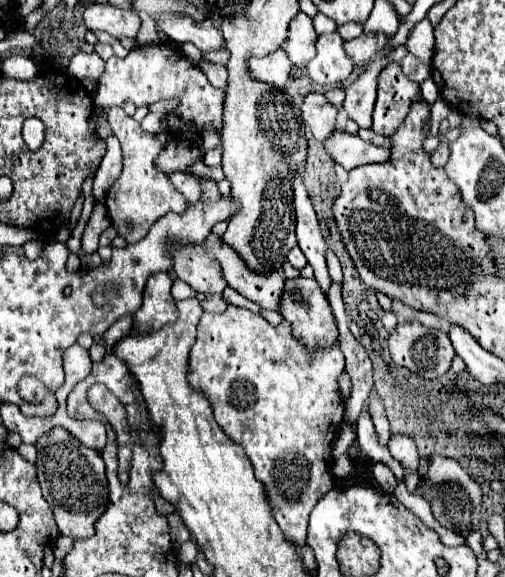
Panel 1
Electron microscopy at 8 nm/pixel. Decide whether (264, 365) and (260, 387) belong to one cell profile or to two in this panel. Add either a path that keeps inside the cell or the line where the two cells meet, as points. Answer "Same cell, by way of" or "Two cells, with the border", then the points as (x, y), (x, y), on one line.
Same cell, by way of (269, 376)

